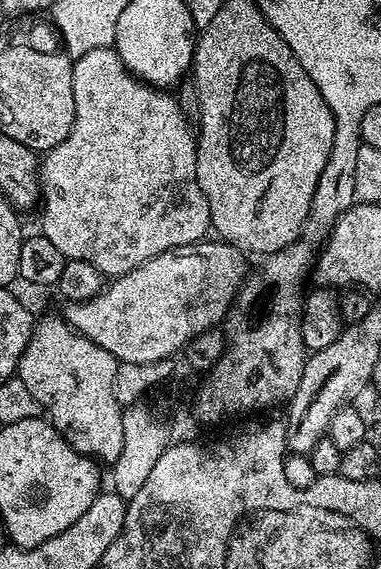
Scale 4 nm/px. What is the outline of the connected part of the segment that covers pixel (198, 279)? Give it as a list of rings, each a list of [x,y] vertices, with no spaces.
[[[220,238],[184,244],[143,262],[143,266],[127,274],[110,279],[90,300],[66,303],[63,318],[76,332],[95,342],[95,346],[103,346],[103,350],[119,362],[151,363],[176,357],[186,344],[203,334],[203,330],[218,327],[229,315],[229,309],[237,299],[237,290],[247,275],[245,260],[246,253]]]

